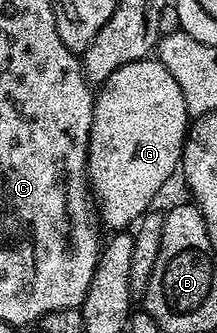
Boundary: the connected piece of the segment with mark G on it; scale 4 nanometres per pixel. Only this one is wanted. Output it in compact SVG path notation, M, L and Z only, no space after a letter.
M155 57L129 61L98 88L87 146L87 182L104 228L122 231L146 215L163 182L173 179L183 158L189 114L181 87Z

